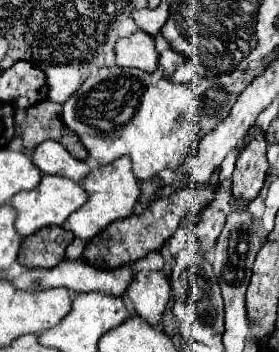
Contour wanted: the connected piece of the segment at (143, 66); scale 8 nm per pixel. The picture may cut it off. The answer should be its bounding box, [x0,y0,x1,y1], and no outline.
[116,32,158,72]

